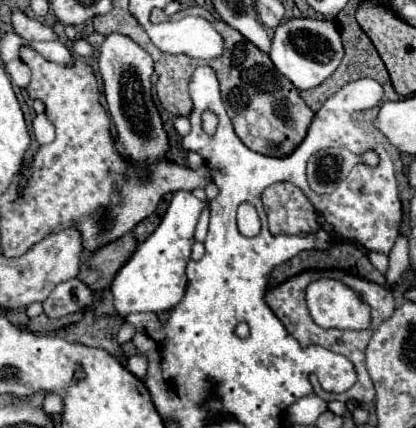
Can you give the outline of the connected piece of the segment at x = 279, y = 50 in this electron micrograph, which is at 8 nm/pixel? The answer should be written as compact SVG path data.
M291 18L275 28L269 58L273 60L275 68L295 84L297 90L307 90L319 86L337 70L343 58L343 44L331 20Z

